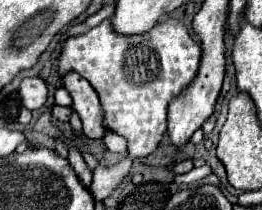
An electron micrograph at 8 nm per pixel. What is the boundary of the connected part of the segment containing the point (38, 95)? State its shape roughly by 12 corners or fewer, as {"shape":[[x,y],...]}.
{"shape":[[41,78],[21,82],[21,100],[29,110],[47,102],[47,84]]}

